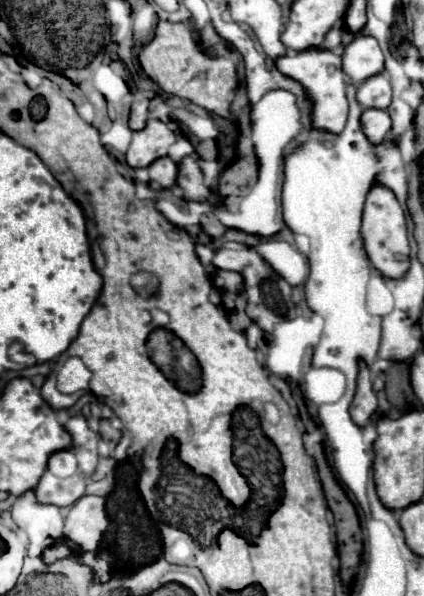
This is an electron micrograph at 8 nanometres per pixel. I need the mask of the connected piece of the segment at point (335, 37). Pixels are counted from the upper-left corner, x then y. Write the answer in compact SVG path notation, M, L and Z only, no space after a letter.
M337 25L337 27L333 27L327 35L325 35L325 41L323 41L323 47L329 47L329 49L335 49L339 43L343 43L343 31L345 31L345 27L343 25Z

